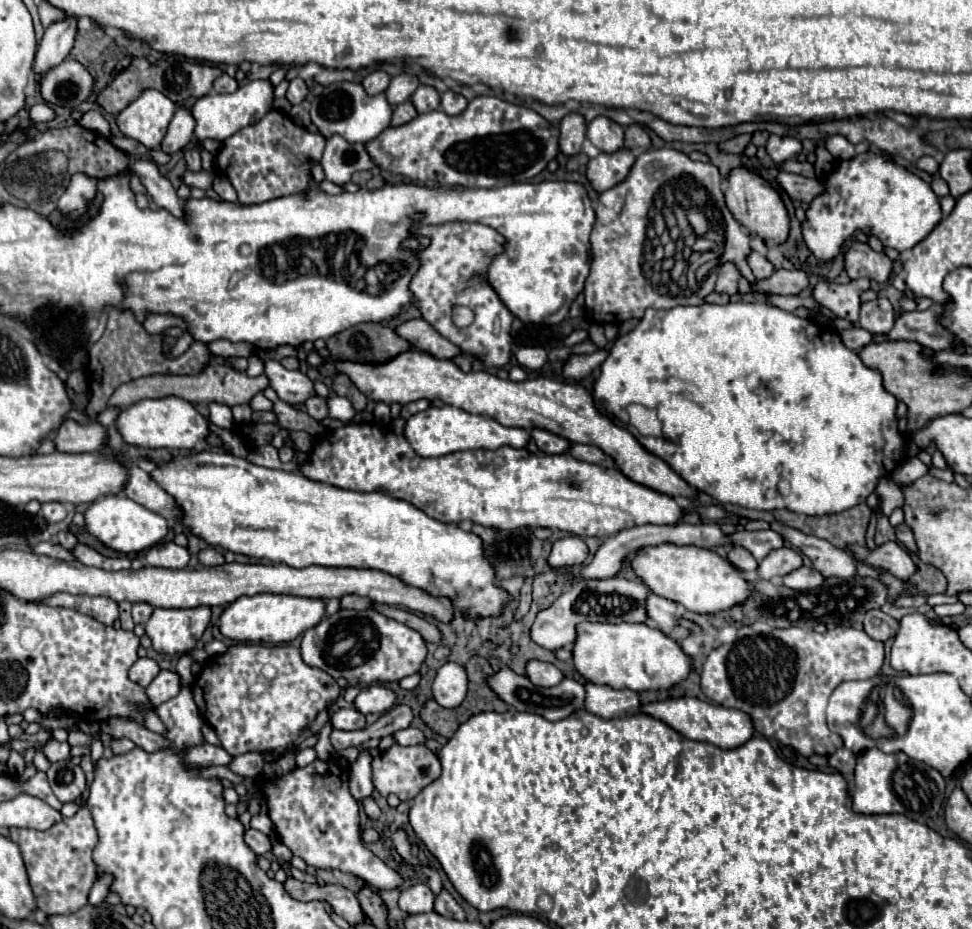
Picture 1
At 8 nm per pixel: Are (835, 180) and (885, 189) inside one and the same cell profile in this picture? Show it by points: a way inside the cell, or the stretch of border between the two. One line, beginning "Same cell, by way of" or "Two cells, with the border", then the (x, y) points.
Same cell, by way of (855, 190)

